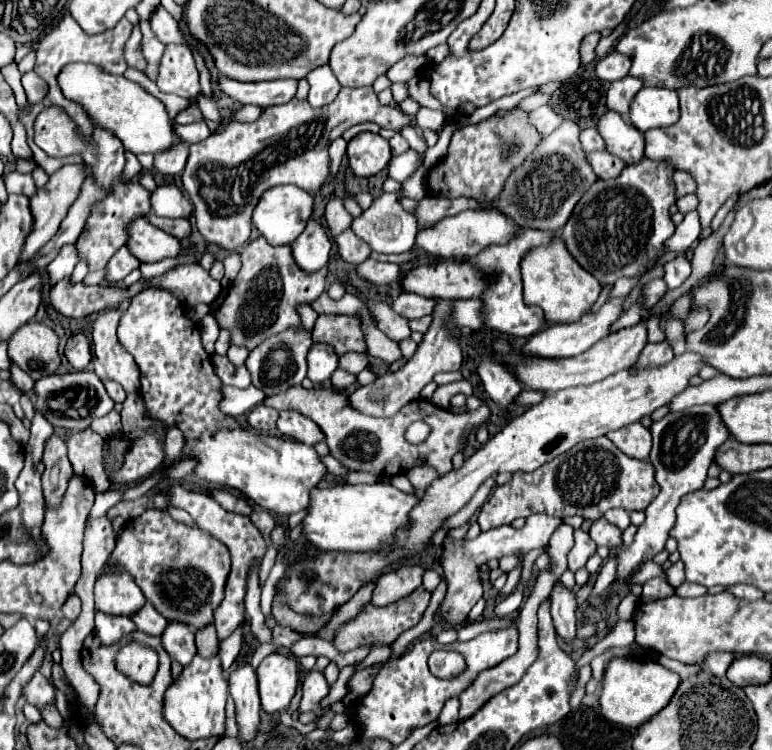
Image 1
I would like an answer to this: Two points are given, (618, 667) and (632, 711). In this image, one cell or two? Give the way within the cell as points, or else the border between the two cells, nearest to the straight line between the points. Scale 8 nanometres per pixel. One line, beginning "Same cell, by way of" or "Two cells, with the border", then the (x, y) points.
Same cell, by way of (622, 687)

